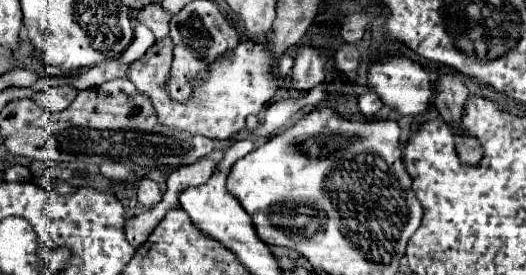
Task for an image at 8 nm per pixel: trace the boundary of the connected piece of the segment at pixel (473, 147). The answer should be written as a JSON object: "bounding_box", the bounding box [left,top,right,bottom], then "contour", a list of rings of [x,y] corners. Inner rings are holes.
{"bounding_box":[456,139,482,165],"contour":[[[460,139],[458,145],[456,145],[456,149],[458,149],[458,155],[460,155],[462,163],[476,165],[482,159],[482,149],[472,139]]]}

